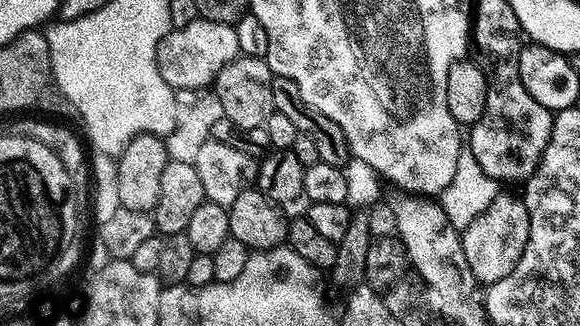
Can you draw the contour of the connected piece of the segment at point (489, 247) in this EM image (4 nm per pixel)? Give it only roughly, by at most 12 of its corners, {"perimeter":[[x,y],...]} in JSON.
{"perimeter":[[499,192],[462,231],[477,282],[501,281],[530,236],[524,199]]}

